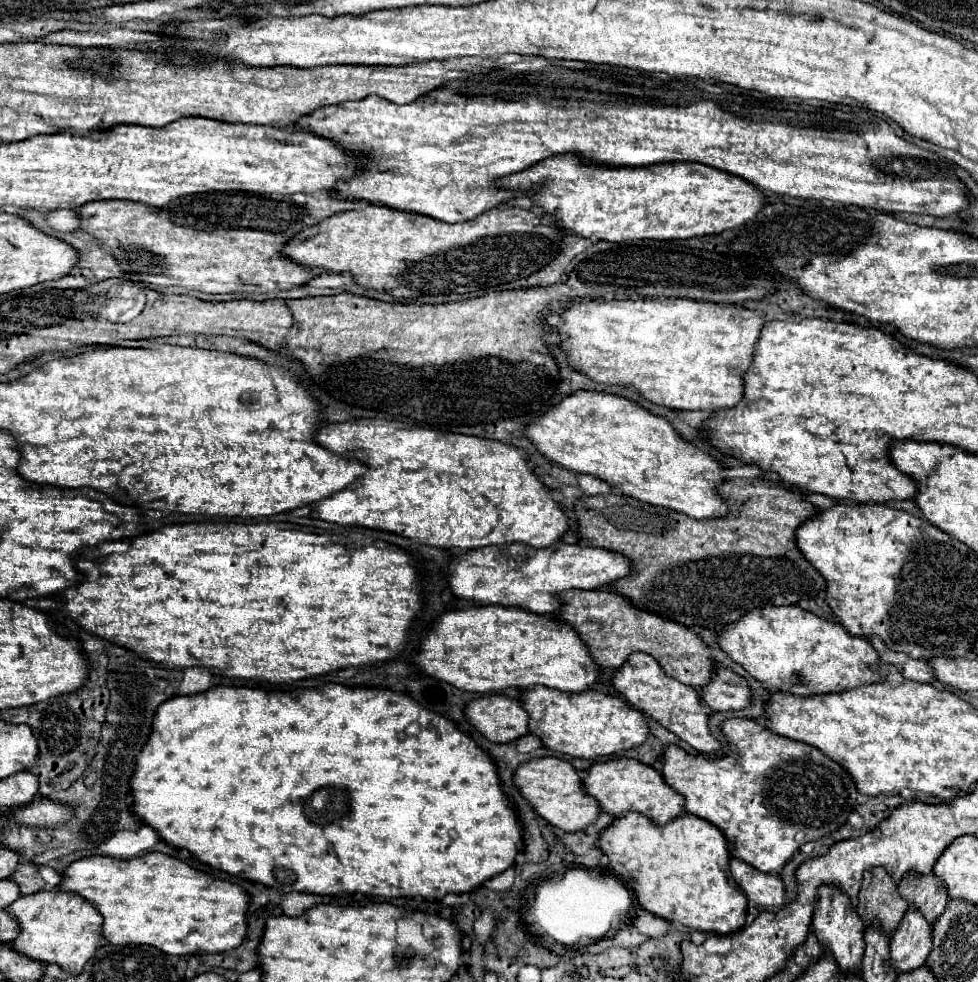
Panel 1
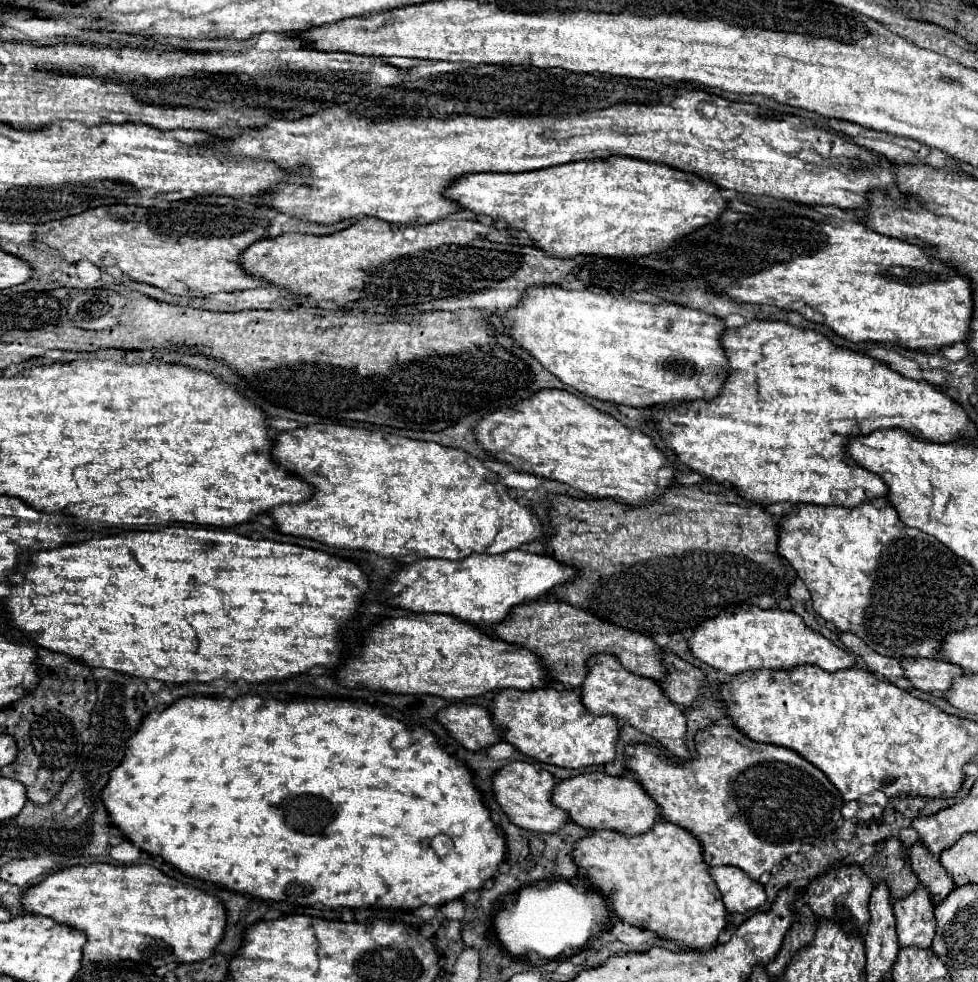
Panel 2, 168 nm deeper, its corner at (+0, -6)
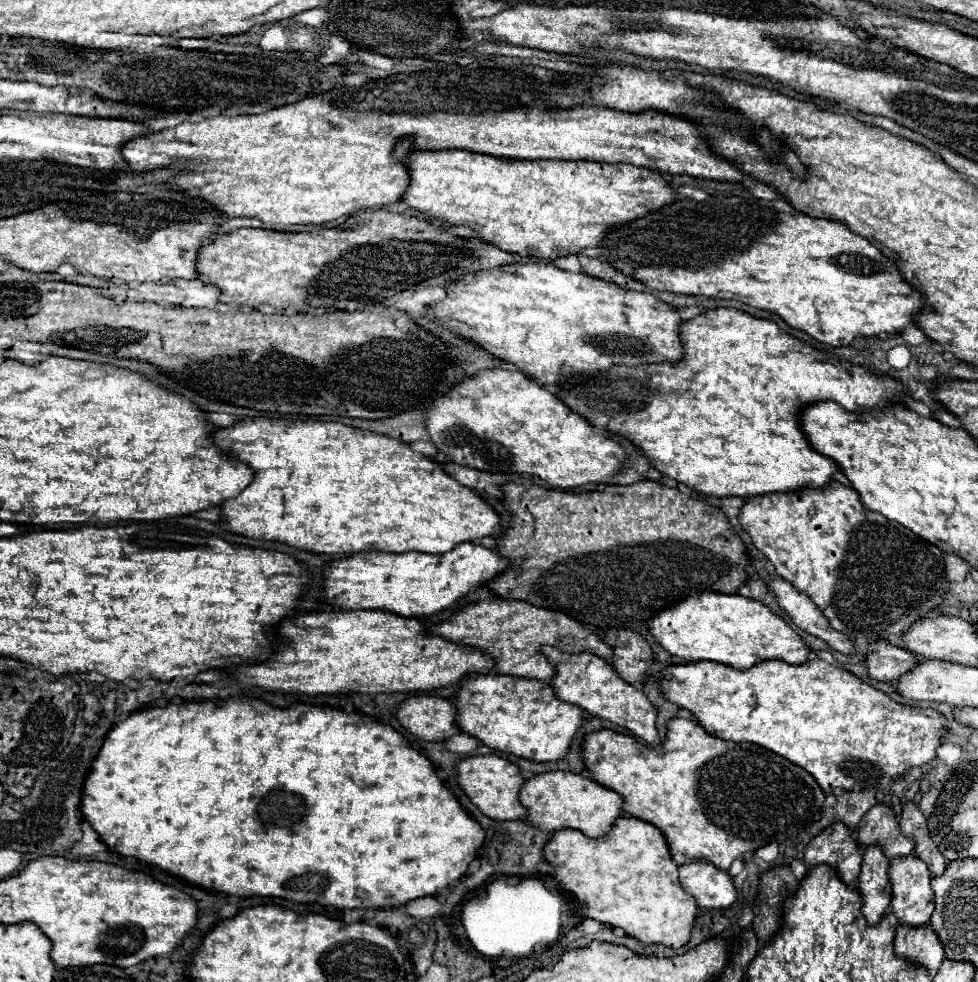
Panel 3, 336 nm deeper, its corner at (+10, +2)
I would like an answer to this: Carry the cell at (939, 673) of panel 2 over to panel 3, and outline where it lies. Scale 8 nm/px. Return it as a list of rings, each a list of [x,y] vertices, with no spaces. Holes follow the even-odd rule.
[[[875,641],[869,645],[869,651],[865,655],[867,661],[867,675],[877,681],[893,683],[901,675],[905,675],[909,669],[913,669],[917,657],[903,647],[891,645],[889,641]]]

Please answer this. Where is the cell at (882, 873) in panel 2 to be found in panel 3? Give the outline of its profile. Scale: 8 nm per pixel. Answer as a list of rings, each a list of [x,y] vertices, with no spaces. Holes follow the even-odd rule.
[[[875,805],[865,813],[861,823],[857,825],[857,841],[863,847],[869,847],[873,843],[881,845],[887,859],[905,857],[915,847],[913,839],[901,833],[897,815],[887,805]]]

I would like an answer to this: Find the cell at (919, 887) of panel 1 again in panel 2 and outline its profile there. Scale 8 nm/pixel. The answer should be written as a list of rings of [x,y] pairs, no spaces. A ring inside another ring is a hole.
[[[913,843],[911,853],[909,853],[911,869],[917,875],[919,883],[929,889],[933,905],[941,903],[951,891],[953,891],[953,881],[947,875],[947,871],[941,867],[939,857],[931,855],[921,843]]]

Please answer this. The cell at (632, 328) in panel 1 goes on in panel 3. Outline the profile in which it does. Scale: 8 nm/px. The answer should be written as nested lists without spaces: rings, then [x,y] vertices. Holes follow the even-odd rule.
[[[515,261],[515,263],[509,263],[509,265],[495,267],[495,269],[481,269],[481,271],[475,271],[473,275],[475,277],[469,283],[465,279],[459,279],[455,283],[445,285],[447,297],[443,301],[431,303],[427,307],[427,315],[435,317],[435,323],[439,327],[453,331],[459,337],[473,341],[475,345],[479,345],[483,351],[491,353],[493,357],[515,365],[519,371],[523,371],[529,379],[533,379],[539,385],[557,385],[569,375],[591,375],[591,373],[597,373],[601,369],[609,369],[611,365],[643,365],[643,363],[659,363],[659,361],[665,361],[665,359],[673,363],[673,361],[677,361],[677,357],[683,357],[681,355],[683,349],[681,349],[681,341],[679,341],[681,317],[671,305],[663,303],[661,299],[657,299],[651,293],[627,291],[627,289],[623,289],[615,283],[609,283],[609,281],[603,281],[603,279],[597,279],[597,277],[589,277],[585,273],[567,273],[567,271],[557,269],[553,263],[533,263],[533,261],[523,261],[521,263],[521,261]]]

